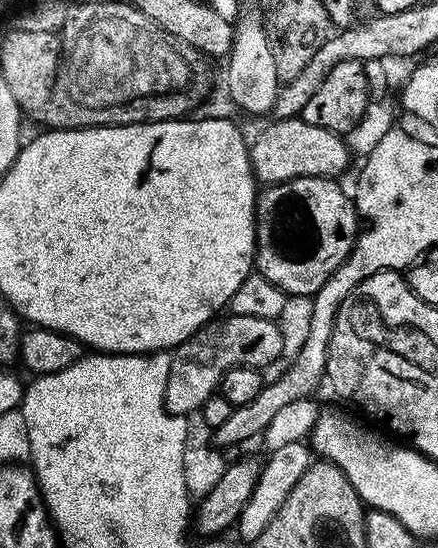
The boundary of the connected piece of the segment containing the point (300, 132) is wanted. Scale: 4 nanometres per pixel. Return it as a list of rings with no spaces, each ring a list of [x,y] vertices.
[[[300,117],[295,119],[273,119],[266,125],[265,131],[261,131],[257,135],[257,140],[252,140],[249,147],[249,161],[253,164],[253,178],[257,180],[261,185],[272,185],[274,183],[286,183],[292,179],[298,179],[299,177],[323,177],[328,179],[330,177],[341,177],[341,174],[345,171],[345,166],[349,163],[349,147],[344,143],[342,136],[336,131],[331,129],[319,129],[319,125],[307,125],[307,121],[303,121]]]

